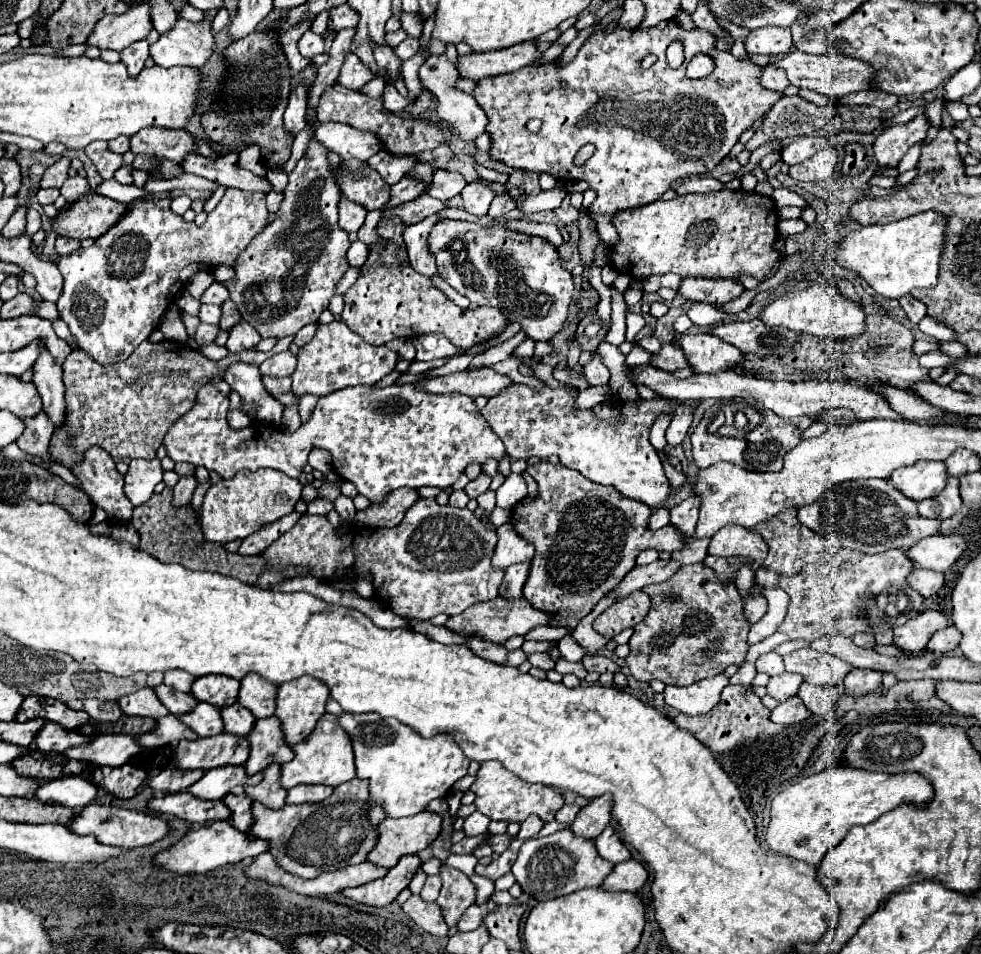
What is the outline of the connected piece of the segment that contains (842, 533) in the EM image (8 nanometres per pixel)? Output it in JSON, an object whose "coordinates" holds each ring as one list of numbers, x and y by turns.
{"coordinates":[[878,478,850,480,828,488,814,504,798,510,798,522,820,536,834,534,844,548,864,554,878,554,888,548,908,550,918,540,938,534,940,526,938,520,920,518,914,500,902,496,888,480]]}

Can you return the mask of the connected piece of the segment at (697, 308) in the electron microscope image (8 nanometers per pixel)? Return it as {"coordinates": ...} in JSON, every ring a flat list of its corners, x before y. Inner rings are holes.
{"coordinates":[[694,302,686,314,688,314,688,318,690,318,694,324,700,324,700,326,712,326,712,324,724,322,724,320,728,318,728,316,726,316,724,312,720,312,716,306,704,304,704,302]]}

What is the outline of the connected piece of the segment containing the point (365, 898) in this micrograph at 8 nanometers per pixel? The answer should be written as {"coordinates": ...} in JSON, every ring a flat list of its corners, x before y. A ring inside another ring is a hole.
{"coordinates":[[416,854,402,856,400,862,394,868,390,868,384,878,378,878,370,884,362,884,356,888,346,888,342,890,342,894,368,906,388,906,410,884,420,866,422,860]]}

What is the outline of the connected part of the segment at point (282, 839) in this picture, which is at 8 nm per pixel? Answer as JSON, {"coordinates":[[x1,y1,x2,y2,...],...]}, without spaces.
{"coordinates":[[354,778,334,788,332,796,318,804,286,804,280,810,266,808,254,802,252,836,270,842,270,854,286,870,300,878,316,878,324,872,334,872,352,864,366,862,368,852,378,842,378,824,386,818,382,812,372,812,368,780]]}

